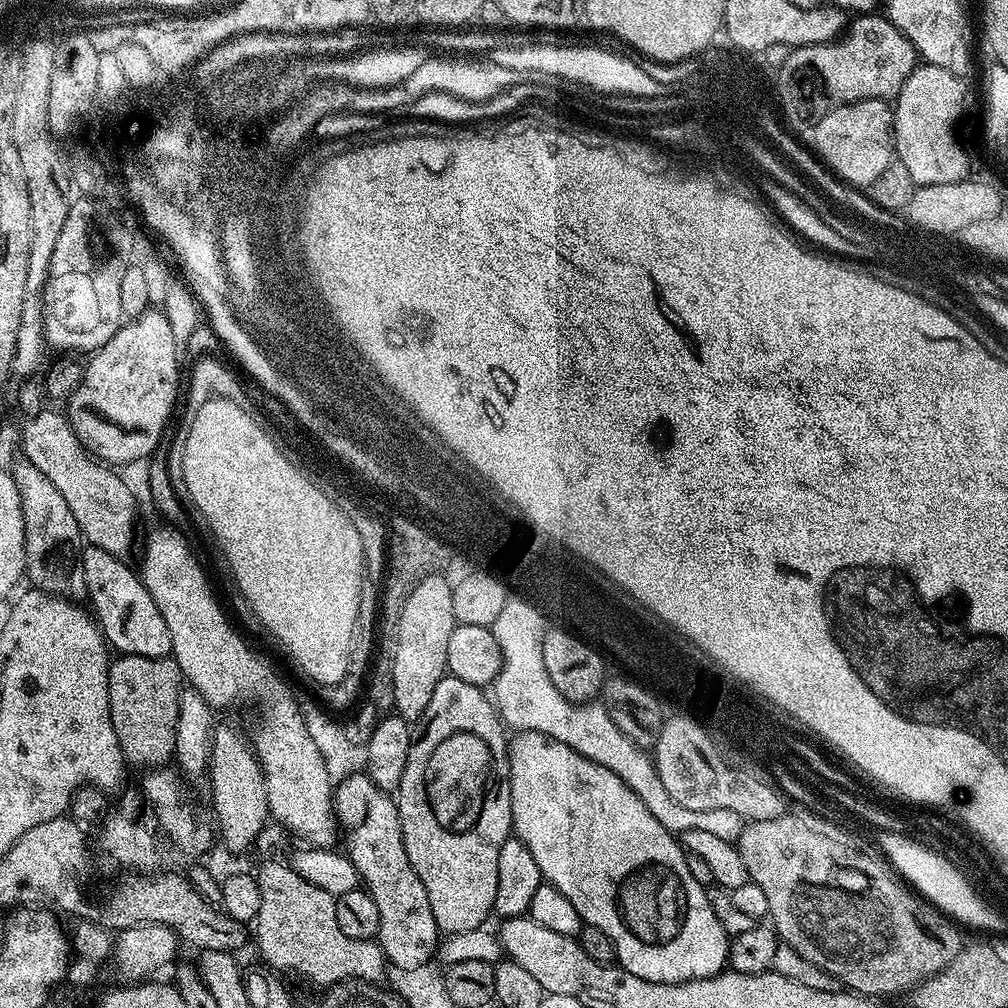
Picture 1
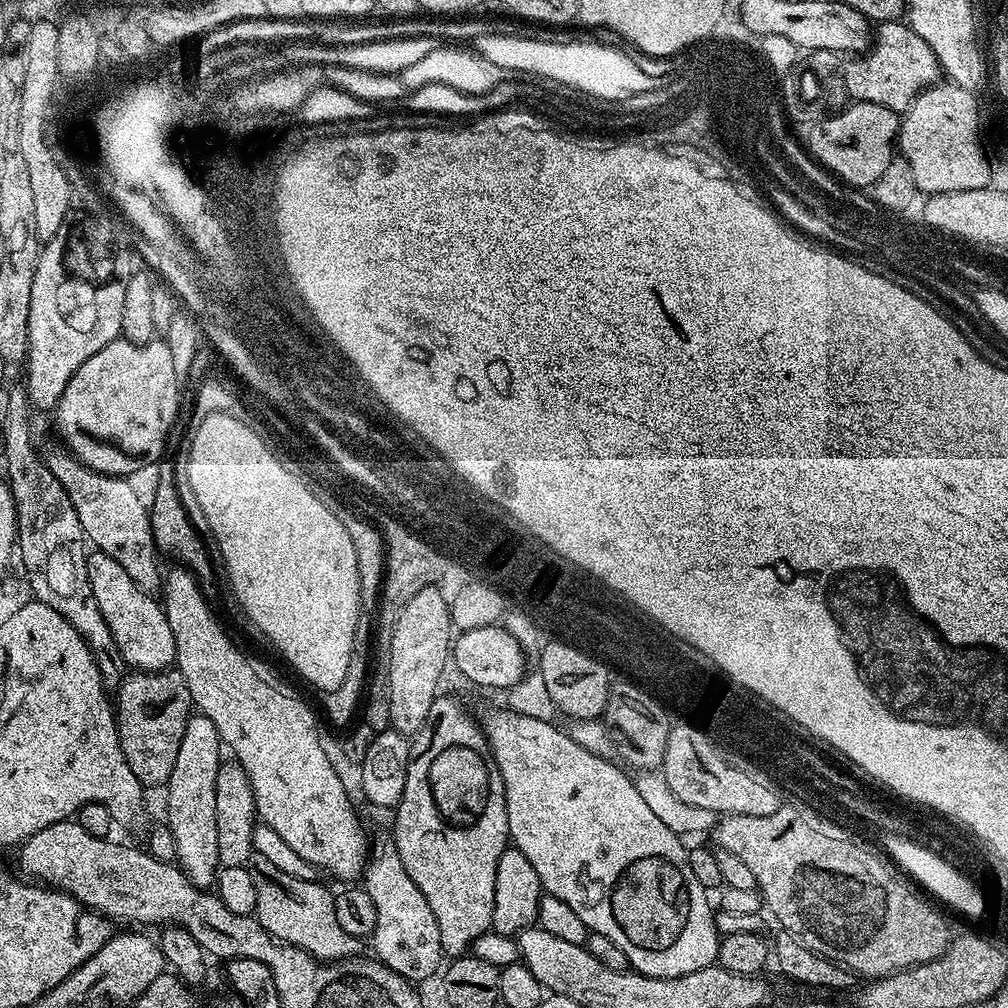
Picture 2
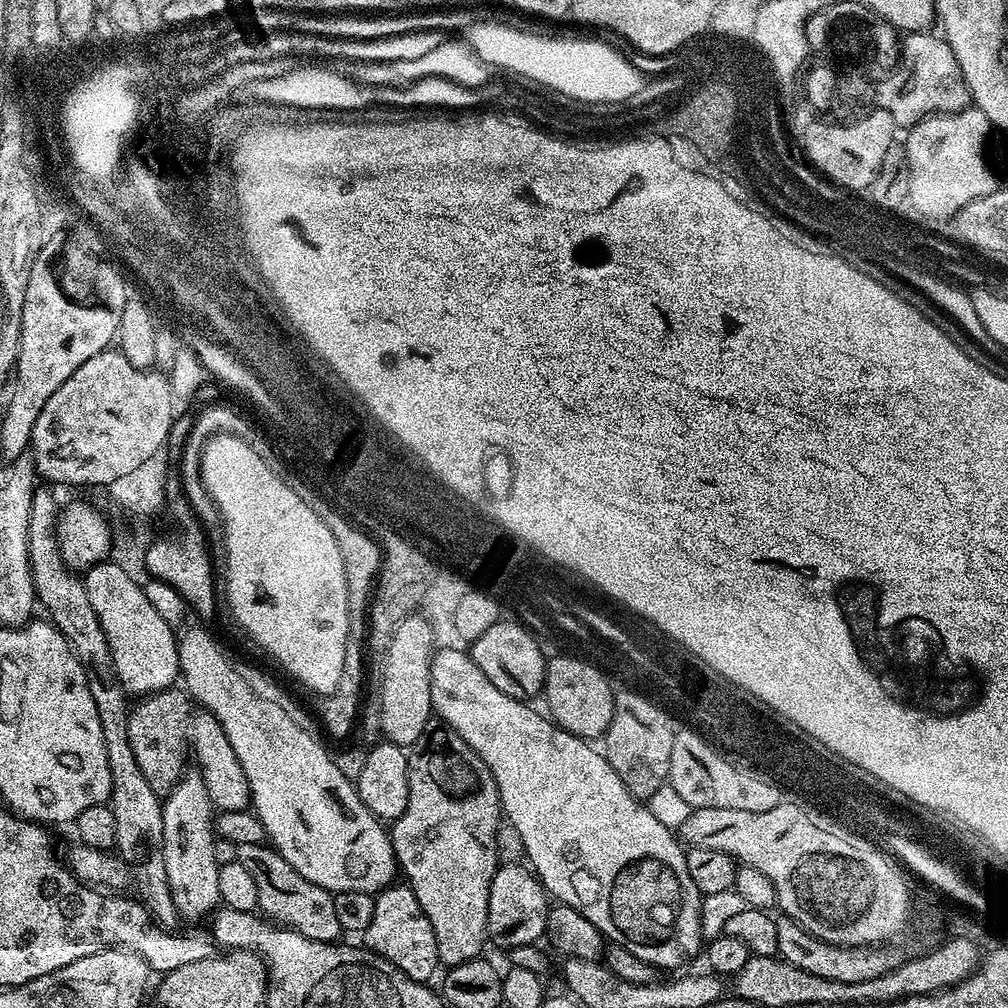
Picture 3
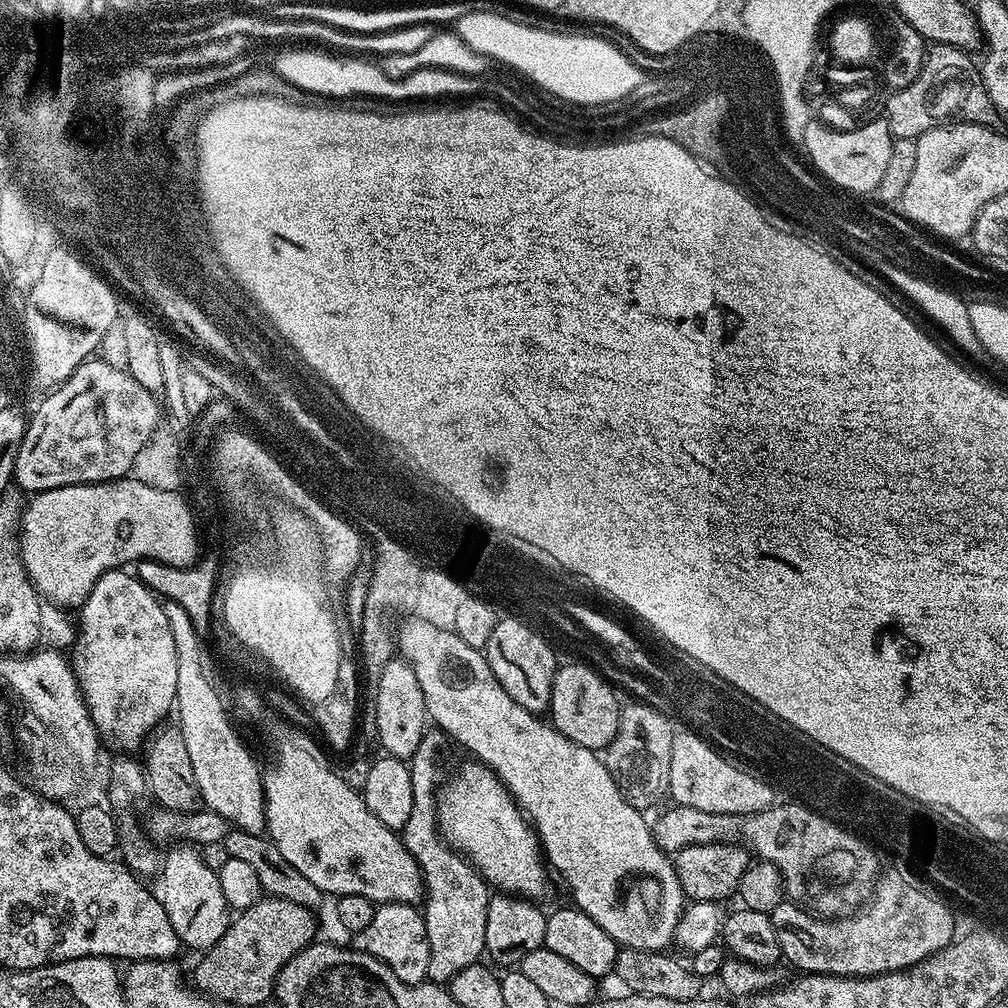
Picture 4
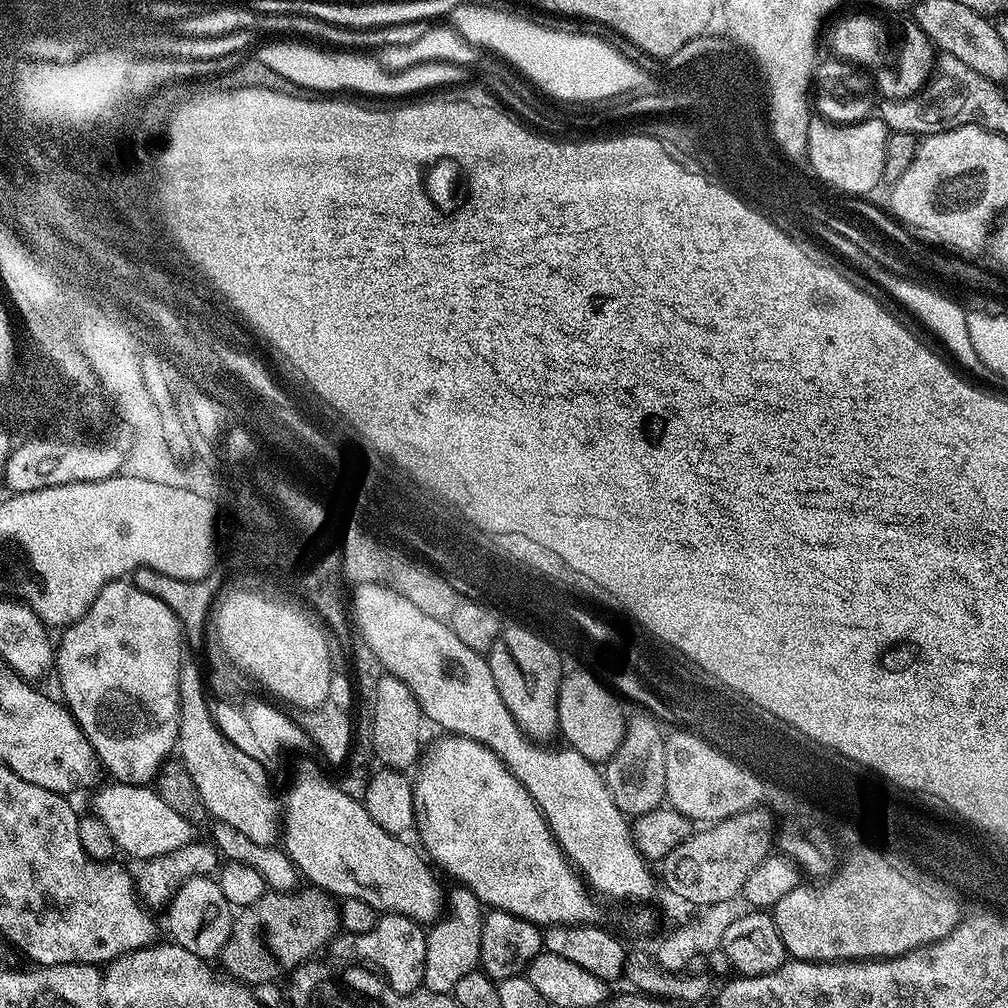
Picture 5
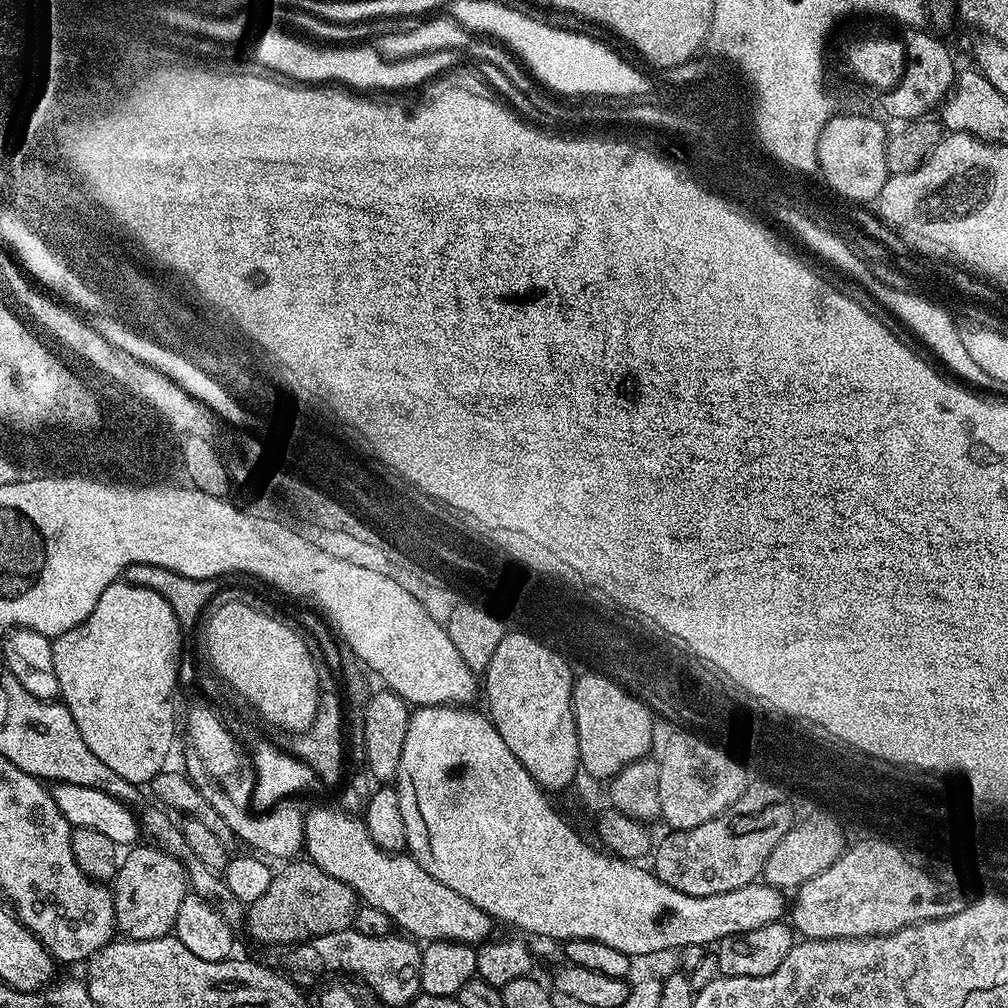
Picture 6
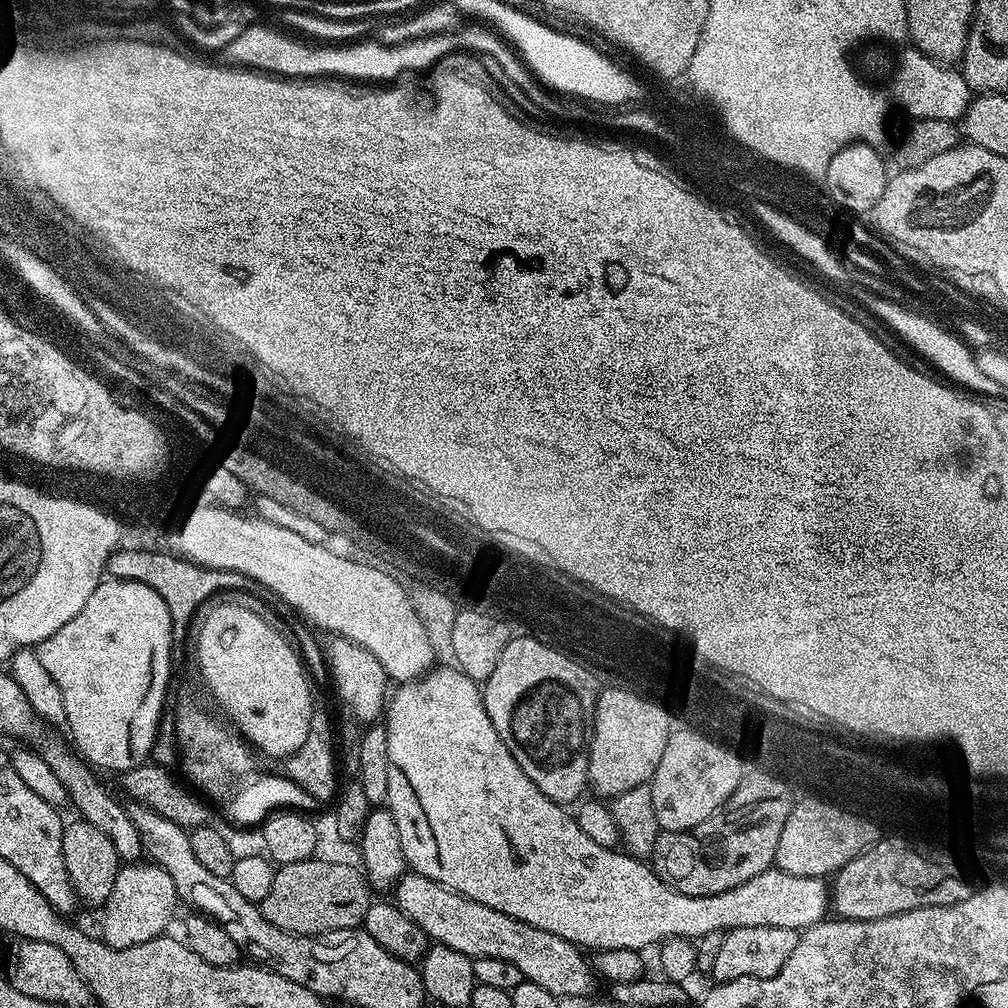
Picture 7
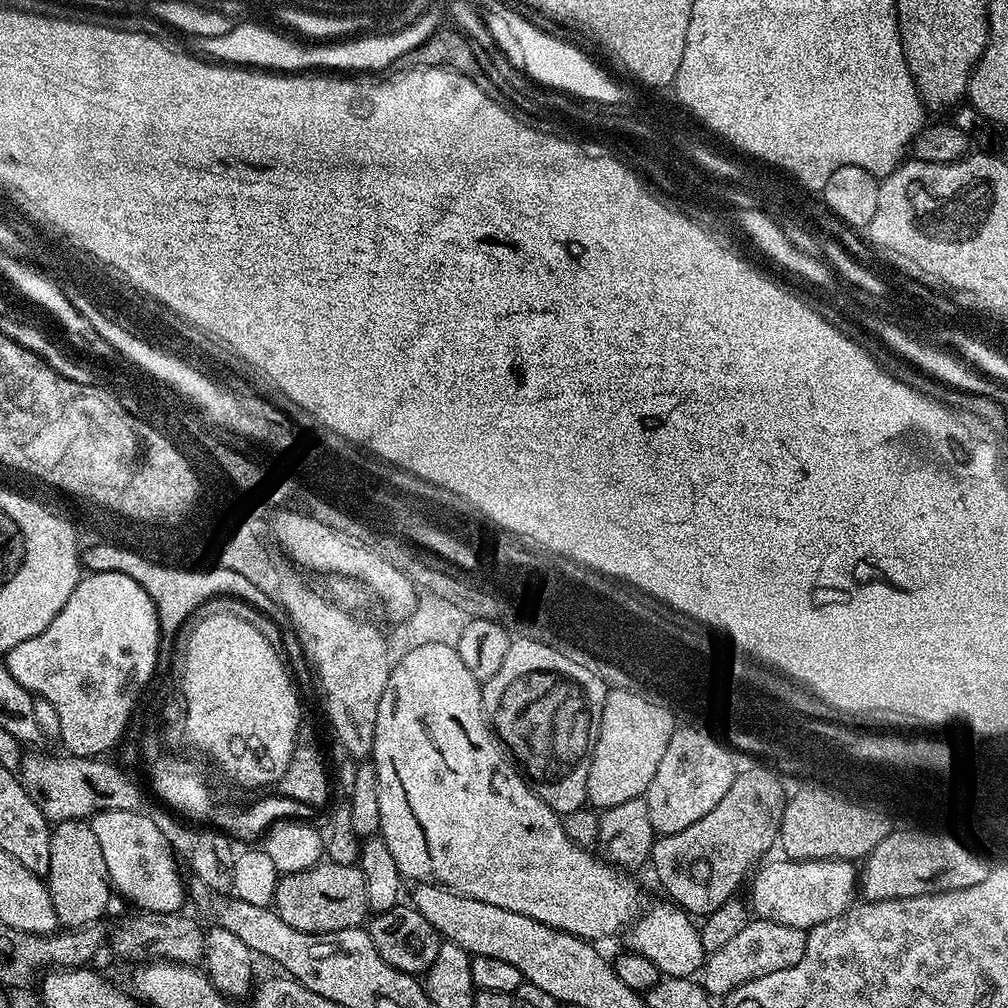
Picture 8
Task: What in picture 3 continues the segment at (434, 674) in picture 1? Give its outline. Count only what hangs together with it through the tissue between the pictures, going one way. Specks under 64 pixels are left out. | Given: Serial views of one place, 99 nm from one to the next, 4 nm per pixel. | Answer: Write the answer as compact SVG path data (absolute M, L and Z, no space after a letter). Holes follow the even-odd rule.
M410 620L400 628L392 653L388 659L387 683L382 685L382 736L389 744L409 746L420 740L420 735L428 728L428 719L433 719L432 707L432 658L434 655L432 627L425 627L422 620Z

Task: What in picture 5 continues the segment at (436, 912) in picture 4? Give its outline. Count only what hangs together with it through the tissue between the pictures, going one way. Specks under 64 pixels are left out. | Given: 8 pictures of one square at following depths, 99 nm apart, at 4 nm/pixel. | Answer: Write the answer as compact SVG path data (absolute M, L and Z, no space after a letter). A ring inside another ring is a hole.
M456 886L446 896L447 911L426 932L426 970L423 987L430 992L452 993L458 981L480 968L482 905L469 888Z

